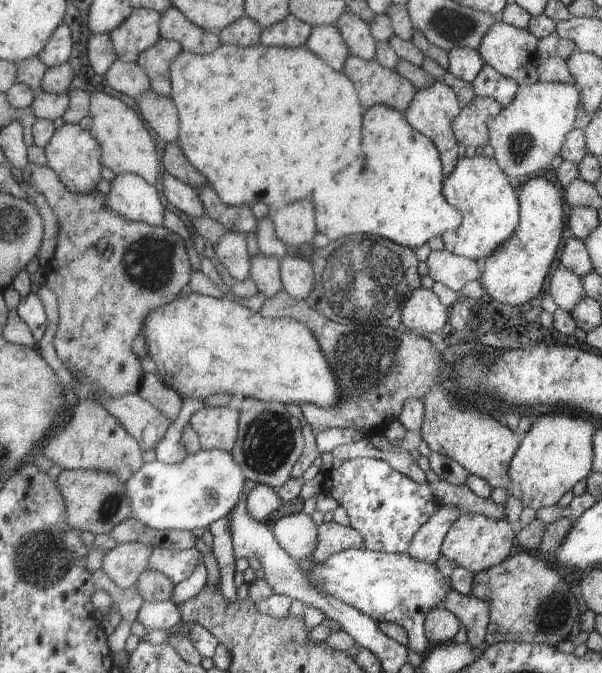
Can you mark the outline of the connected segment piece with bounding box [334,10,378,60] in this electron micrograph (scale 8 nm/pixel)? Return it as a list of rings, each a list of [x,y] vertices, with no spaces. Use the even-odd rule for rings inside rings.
[[[348,10],[335,20],[334,26],[340,31],[350,55],[364,60],[374,59],[378,40],[373,36],[367,22]]]

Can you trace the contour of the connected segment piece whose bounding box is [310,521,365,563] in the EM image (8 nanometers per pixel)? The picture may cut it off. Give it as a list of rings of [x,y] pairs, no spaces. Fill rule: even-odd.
[[[334,521],[322,523],[318,528],[319,543],[310,560],[322,563],[329,556],[346,549],[364,549],[365,540],[357,529],[339,525]]]

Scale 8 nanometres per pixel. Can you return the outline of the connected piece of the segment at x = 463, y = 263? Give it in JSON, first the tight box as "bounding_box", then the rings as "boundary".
{"bounding_box":[425,248,481,292],"boundary":[[[445,248],[432,251],[425,262],[432,280],[442,282],[456,292],[467,282],[478,281],[481,273],[480,262],[454,254]]]}

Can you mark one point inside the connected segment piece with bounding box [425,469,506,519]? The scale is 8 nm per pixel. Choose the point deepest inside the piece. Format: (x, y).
(461, 496)

